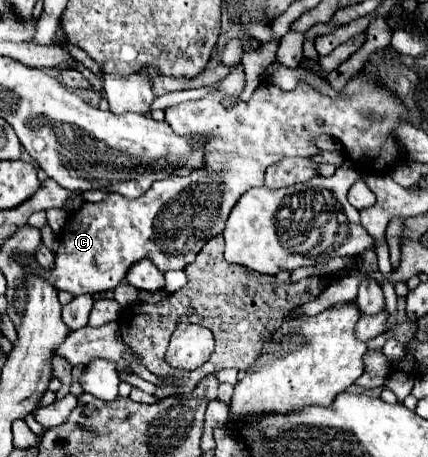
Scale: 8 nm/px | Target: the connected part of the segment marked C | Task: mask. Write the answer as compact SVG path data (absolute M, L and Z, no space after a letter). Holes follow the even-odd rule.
M238 67L234 73L230 73L226 79L222 79L218 83L218 91L206 95L200 101L186 101L186 103L168 107L166 121L170 123L170 127L178 135L200 135L200 133L214 135L214 139L206 145L208 147L206 149L206 163L208 165L204 169L192 171L188 177L174 177L172 175L168 179L156 181L138 199L126 199L120 195L106 195L100 203L84 203L74 215L68 217L66 225L58 233L60 245L58 245L58 251L54 253L54 267L50 271L40 267L40 277L44 277L58 291L68 291L72 295L82 295L82 293L96 295L96 293L116 289L124 281L128 269L144 257L154 261L154 265L162 273L166 273L170 269L184 269L186 265L190 265L196 259L196 255L200 253L200 249L204 247L204 243L208 239L222 233L226 219L228 219L232 207L236 205L236 201L248 189L264 185L264 171L268 165L282 161L286 157L314 155L318 151L314 145L314 137L322 135L322 133L338 139L342 143L342 147L346 149L350 161L354 161L362 173L382 171L382 169L388 169L398 163L400 143L398 143L398 137L394 131L404 121L406 109L394 93L390 93L388 89L384 89L376 83L370 83L366 75L358 73L356 77L352 77L338 99L322 95L306 83L300 83L294 91L282 91L276 85L262 83L254 91L254 95L248 103L238 101L234 107L226 109L222 105L222 99L226 95L240 97L240 93L244 91L244 83L246 83L244 71L242 71L242 67ZM370 111L374 111L380 119L378 121L368 119L366 115ZM316 117L324 119L326 123L316 125Z

